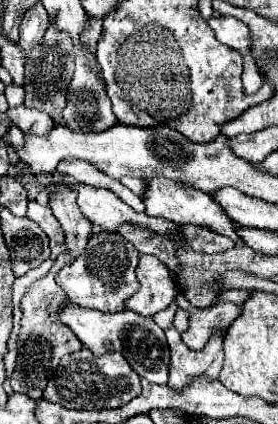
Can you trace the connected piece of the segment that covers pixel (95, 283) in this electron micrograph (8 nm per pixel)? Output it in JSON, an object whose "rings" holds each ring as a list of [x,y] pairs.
{"rings":[[[100,227],[94,229],[92,237],[88,239],[88,247],[82,255],[78,255],[70,265],[64,265],[58,275],[56,283],[64,289],[70,303],[96,309],[102,313],[114,313],[124,309],[124,301],[136,291],[136,267],[138,267],[140,253],[134,249],[130,241],[126,241],[116,231],[104,231]]]}

